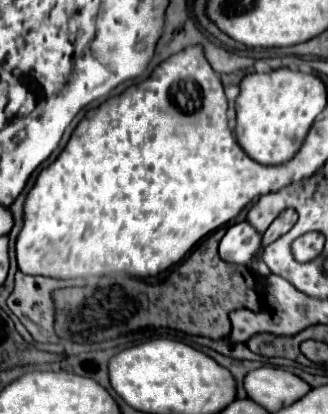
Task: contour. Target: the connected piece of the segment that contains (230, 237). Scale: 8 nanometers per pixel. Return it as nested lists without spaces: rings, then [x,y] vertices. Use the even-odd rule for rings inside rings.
[[[238,222],[228,228],[220,242],[220,258],[230,264],[242,264],[260,276],[268,276],[270,268],[260,258],[262,232],[258,232],[250,222]]]

